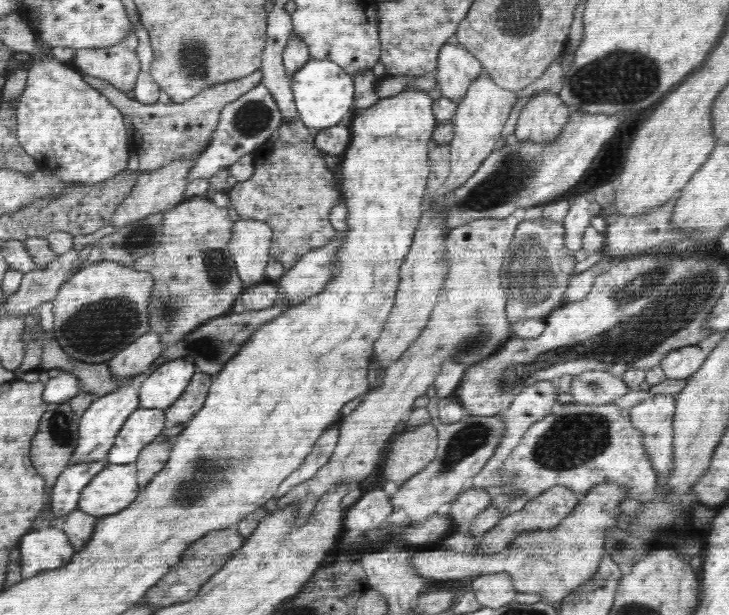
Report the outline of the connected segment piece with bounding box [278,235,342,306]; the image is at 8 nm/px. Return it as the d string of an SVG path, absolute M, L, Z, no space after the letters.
M338 235L326 246L306 252L296 266L281 275L279 292L286 303L296 305L314 294L320 294L333 278L333 255L340 250L342 237Z

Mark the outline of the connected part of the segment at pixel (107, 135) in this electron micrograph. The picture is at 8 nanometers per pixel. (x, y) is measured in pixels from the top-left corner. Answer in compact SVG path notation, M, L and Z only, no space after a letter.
M38 37L35 41L44 52L31 54L26 88L16 108L18 143L40 168L50 170L66 182L90 186L114 178L128 168L128 154L131 151L131 137L127 134L123 114L99 90L90 86L83 79L82 73L70 70L59 62L50 45Z

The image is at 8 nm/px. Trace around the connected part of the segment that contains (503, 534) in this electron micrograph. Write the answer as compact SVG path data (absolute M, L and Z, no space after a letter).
M564 486L553 487L542 493L540 497L528 501L522 510L518 510L518 512L506 516L506 518L503 517L496 526L492 527L492 530L488 530L488 533L480 537L476 553L502 553L511 546L520 534L534 533L538 529L555 528L560 521L566 519L574 512L579 502L576 492L565 489Z

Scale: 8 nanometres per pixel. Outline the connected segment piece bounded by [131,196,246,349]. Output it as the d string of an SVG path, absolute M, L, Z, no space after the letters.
M206 196L182 200L163 214L161 226L163 235L158 246L148 254L138 257L131 264L132 269L149 273L152 279L155 279L152 300L150 300L152 322L148 326L150 326L150 332L158 335L164 349L182 340L186 334L196 330L206 321L231 312L234 302L246 289L237 274L232 253L228 248L232 236L232 225L234 221L230 219L228 209L217 206Z

